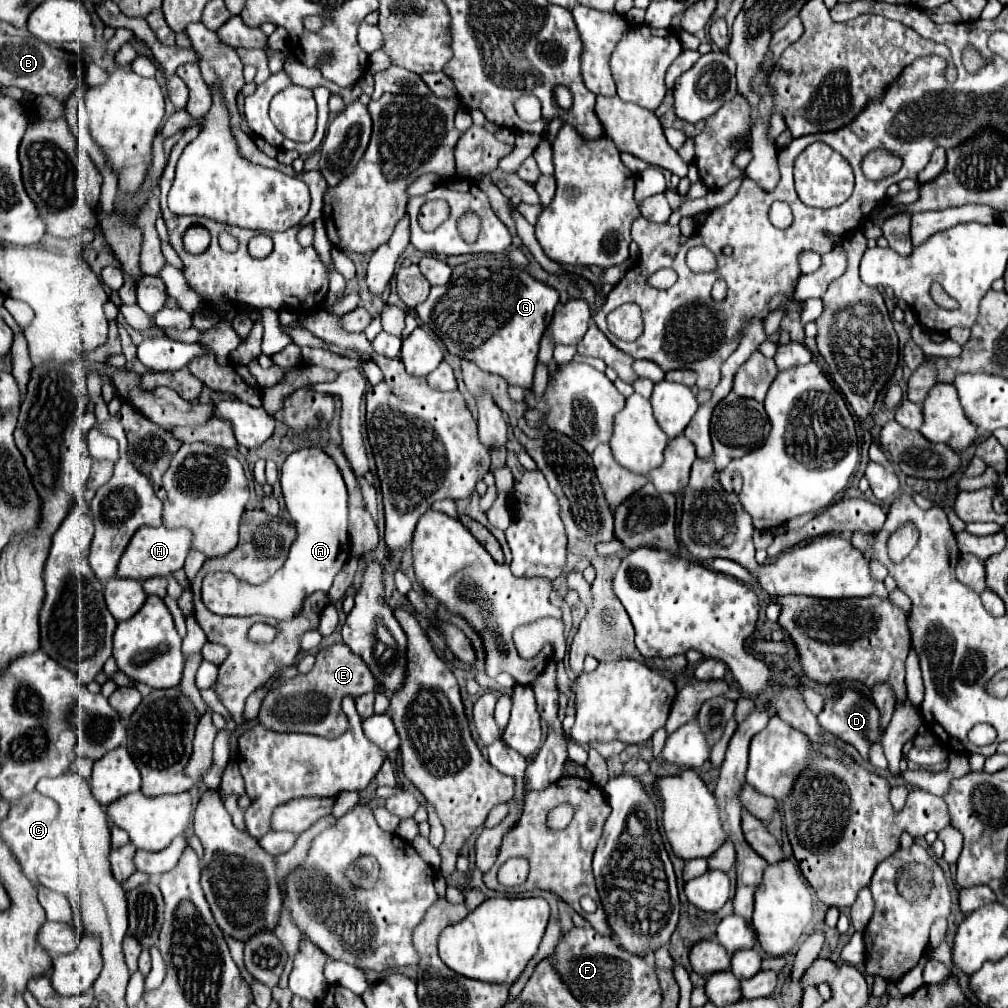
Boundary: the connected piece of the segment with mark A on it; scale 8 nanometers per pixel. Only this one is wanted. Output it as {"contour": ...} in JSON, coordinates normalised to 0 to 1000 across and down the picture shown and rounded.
{"contour":[[[300,444],[290,448],[280,466],[278,482],[284,506],[294,522],[294,536],[288,542],[282,562],[260,581],[248,581],[230,569],[208,569],[200,577],[200,595],[204,603],[242,607],[242,611],[260,609],[264,613],[286,615],[296,609],[300,595],[315,585],[325,587],[331,571],[347,554],[345,538],[345,488],[331,456],[317,444]]]}

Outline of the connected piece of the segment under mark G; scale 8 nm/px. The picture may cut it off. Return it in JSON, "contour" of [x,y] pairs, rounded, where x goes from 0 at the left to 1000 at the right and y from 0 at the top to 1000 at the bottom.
{"contour":[[[476,254],[462,262],[452,264],[448,268],[446,280],[442,280],[440,284],[431,284],[423,300],[413,304],[413,310],[417,317],[431,331],[435,331],[435,335],[442,341],[446,351],[466,357],[482,369],[498,373],[506,383],[516,383],[520,387],[526,387],[536,337],[550,312],[554,298],[556,298],[554,290],[548,284],[528,276],[522,268],[502,258],[494,258],[490,254]]]}

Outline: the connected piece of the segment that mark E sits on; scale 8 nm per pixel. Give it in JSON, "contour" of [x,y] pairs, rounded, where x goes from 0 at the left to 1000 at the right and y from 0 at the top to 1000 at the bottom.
{"contour":[[[331,639],[313,649],[313,661],[306,669],[292,671],[290,675],[282,677],[276,685],[266,687],[258,702],[256,714],[272,726],[302,726],[312,730],[333,732],[345,722],[343,710],[337,702],[339,692],[353,692],[363,687],[371,687],[371,683],[371,671],[367,669],[359,653],[351,651],[343,639]]]}

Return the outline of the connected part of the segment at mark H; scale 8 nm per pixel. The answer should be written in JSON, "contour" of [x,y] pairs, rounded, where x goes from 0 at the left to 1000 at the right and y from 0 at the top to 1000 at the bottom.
{"contour":[[[141,522],[133,534],[129,536],[129,542],[125,550],[121,552],[121,558],[117,562],[119,573],[133,573],[133,575],[145,575],[153,571],[167,571],[181,563],[185,552],[190,546],[190,528],[187,524],[165,524],[165,522]]]}

